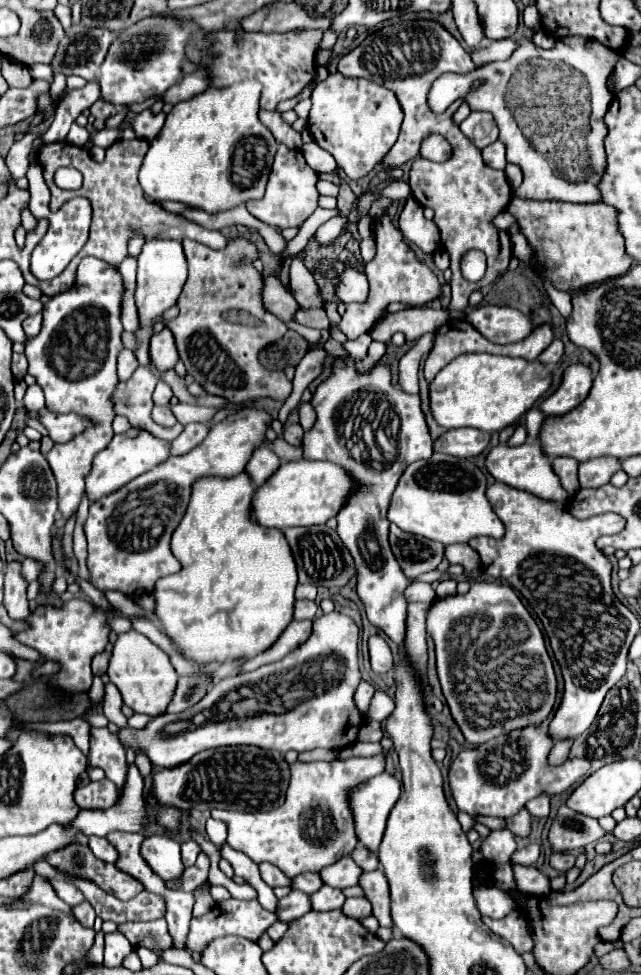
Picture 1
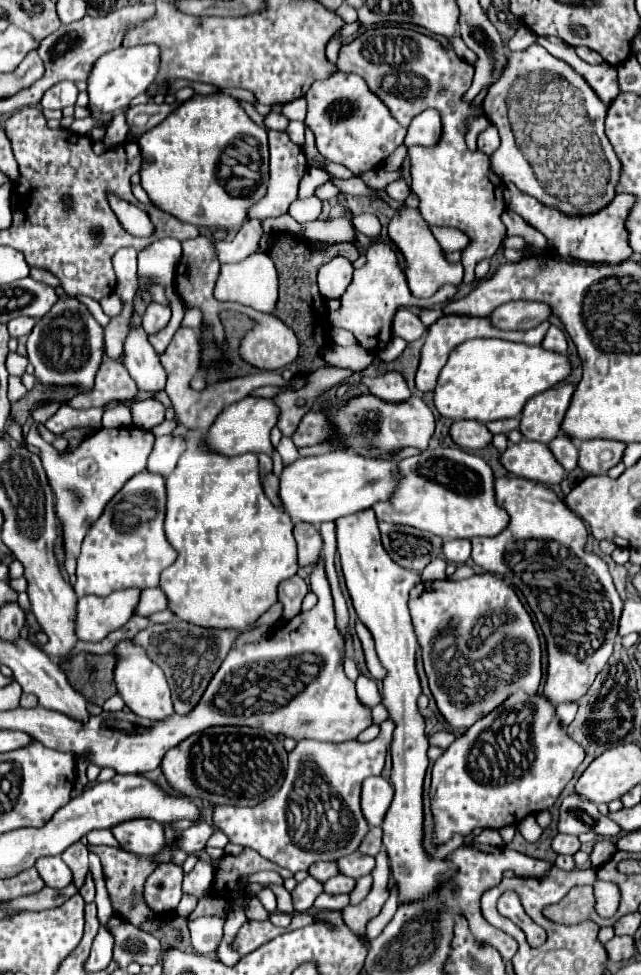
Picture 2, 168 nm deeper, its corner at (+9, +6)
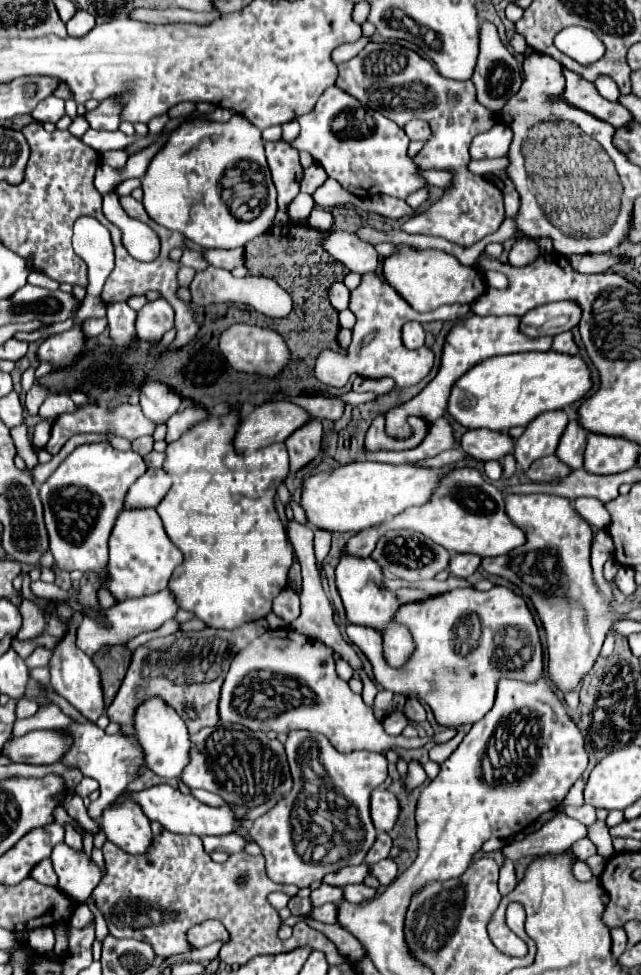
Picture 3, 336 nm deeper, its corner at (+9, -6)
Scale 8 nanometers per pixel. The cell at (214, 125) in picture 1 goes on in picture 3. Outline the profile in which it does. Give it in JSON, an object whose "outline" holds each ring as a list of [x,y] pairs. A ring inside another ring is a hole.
{"outline":[[[235,114],[229,122],[213,122],[213,120],[189,120],[183,122],[177,130],[173,130],[165,142],[165,146],[153,156],[153,160],[147,166],[145,176],[141,178],[141,188],[143,188],[143,206],[147,214],[161,226],[169,230],[177,230],[185,234],[185,238],[193,240],[195,244],[203,248],[237,248],[245,246],[251,238],[257,234],[263,234],[265,230],[271,228],[273,216],[277,212],[277,191],[272,182],[268,164],[265,164],[266,156],[264,150],[264,140],[261,138],[261,130],[247,122],[241,114]],[[239,162],[255,162],[261,166],[265,177],[267,198],[262,205],[261,214],[251,220],[251,222],[241,222],[235,218],[229,210],[229,206],[221,200],[221,190],[219,190],[219,180],[223,178],[225,170],[239,164]]]}

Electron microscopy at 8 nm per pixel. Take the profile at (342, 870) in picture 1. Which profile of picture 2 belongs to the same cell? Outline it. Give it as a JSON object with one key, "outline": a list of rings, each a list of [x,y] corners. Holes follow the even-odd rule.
{"outline":[[[361,852],[343,856],[337,862],[339,862],[341,874],[347,874],[351,878],[361,878],[365,874],[371,874],[371,870],[375,868],[375,858],[373,856],[365,856]]]}

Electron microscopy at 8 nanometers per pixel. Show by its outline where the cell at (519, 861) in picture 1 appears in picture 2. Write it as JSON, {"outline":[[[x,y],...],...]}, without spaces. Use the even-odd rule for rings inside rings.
{"outline":[[[527,816],[523,822],[519,822],[517,830],[523,834],[523,838],[525,838],[527,842],[537,842],[539,836],[541,836],[541,832],[543,832],[541,826],[537,824],[535,816]]]}

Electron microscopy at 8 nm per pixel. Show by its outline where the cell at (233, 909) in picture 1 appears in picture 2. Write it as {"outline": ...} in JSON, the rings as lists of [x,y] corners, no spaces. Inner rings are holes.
{"outline":[[[203,916],[189,922],[191,944],[199,954],[211,954],[217,950],[217,944],[223,938],[223,918]]]}

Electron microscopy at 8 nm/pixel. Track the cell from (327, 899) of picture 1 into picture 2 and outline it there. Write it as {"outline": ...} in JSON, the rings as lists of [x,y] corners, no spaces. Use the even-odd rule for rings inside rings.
{"outline":[[[343,874],[325,882],[325,892],[329,894],[349,894],[353,888],[355,888],[355,878],[349,878]]]}

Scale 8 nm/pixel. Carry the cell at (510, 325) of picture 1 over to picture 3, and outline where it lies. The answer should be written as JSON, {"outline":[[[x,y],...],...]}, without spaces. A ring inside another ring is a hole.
{"outline":[[[551,302],[529,310],[521,316],[519,330],[531,338],[557,336],[579,324],[581,310],[575,302]]]}

